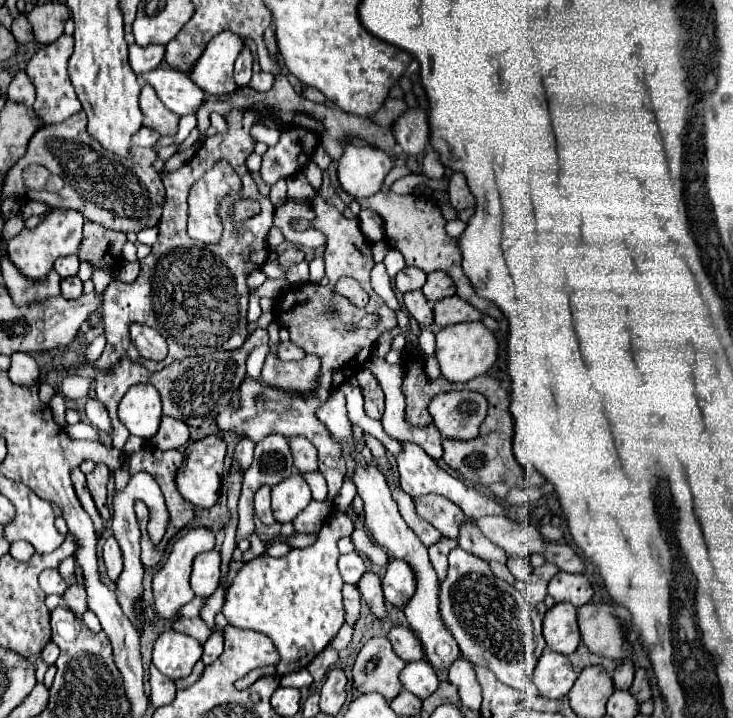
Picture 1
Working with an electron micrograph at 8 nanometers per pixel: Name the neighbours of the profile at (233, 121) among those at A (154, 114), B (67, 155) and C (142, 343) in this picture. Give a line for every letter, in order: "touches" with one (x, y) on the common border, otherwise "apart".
A: apart
B: touches (164, 201)
C: touches (136, 347)

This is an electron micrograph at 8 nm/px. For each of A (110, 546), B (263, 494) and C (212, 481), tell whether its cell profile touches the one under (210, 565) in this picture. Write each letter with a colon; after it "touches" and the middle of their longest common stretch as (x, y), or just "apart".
A: apart
B: apart
C: apart

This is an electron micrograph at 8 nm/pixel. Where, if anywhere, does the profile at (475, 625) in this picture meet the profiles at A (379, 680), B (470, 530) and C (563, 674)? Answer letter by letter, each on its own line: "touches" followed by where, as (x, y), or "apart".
A: apart
B: touches (473, 553)
C: touches (533, 670)

